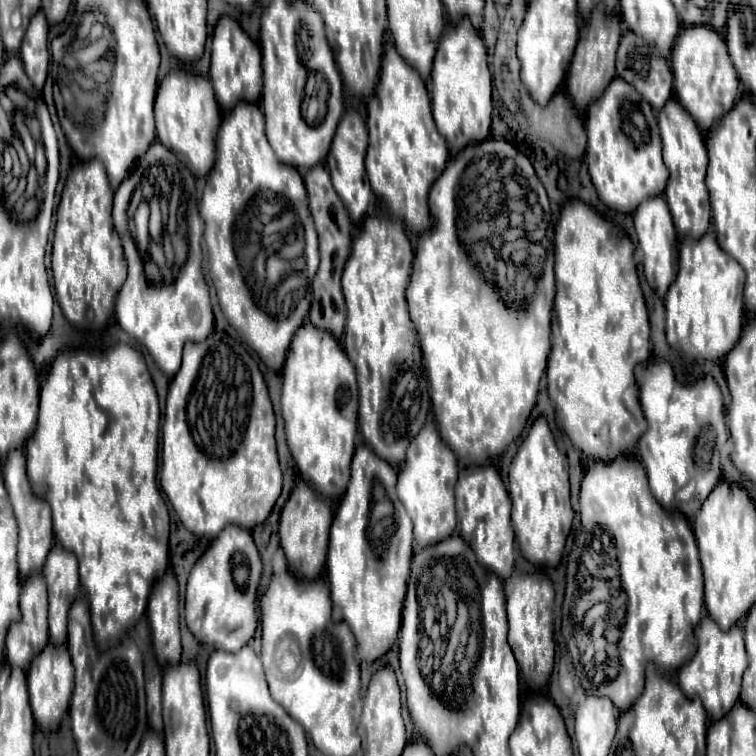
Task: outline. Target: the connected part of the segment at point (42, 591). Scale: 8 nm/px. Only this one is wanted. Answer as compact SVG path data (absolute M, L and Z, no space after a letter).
M41 573L31 575L29 579L23 581L21 589L21 619L11 625L9 635L7 635L7 663L11 667L19 667L23 671L29 669L31 661L43 651L43 647L49 643L47 635L47 587L45 579Z

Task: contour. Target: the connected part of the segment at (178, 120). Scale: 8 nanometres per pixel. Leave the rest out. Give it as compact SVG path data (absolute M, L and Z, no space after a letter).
M171 71L157 89L155 99L155 129L157 139L175 153L175 157L195 175L205 177L215 165L215 129L219 129L221 113L207 77Z

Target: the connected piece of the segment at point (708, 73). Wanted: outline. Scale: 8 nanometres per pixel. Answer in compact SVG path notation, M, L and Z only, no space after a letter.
M687 27L675 39L671 51L671 71L673 71L673 87L677 101L691 113L693 121L701 131L711 129L715 121L731 111L731 105L737 101L739 79L735 67L731 65L725 39L707 27Z

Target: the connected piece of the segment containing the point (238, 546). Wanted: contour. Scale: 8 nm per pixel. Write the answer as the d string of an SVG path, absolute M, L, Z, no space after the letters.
M227 525L211 547L197 559L187 579L185 623L201 645L223 651L239 651L257 631L259 581L263 573L261 555L251 533L237 525Z

